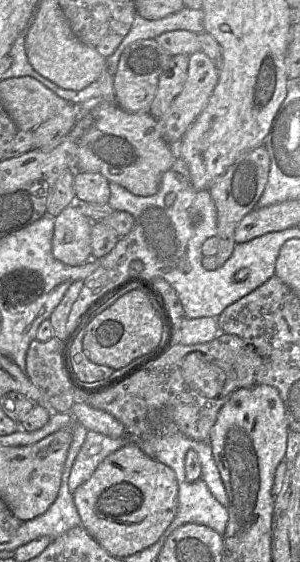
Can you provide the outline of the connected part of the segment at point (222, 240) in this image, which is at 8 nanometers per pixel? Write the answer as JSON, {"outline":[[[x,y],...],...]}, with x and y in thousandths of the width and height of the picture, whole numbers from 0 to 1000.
{"outline":[[[867,258],[797,278],[797,281],[697,333],[723,374],[723,422],[730,441],[720,466],[737,475],[767,459],[787,436],[780,413],[813,384],[833,379],[867,354],[893,322],[900,283],[880,258]]]}

